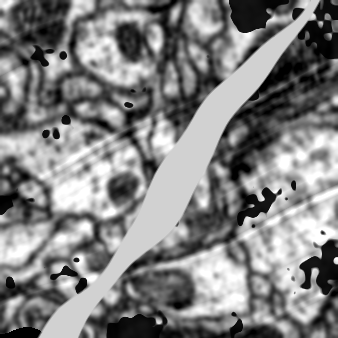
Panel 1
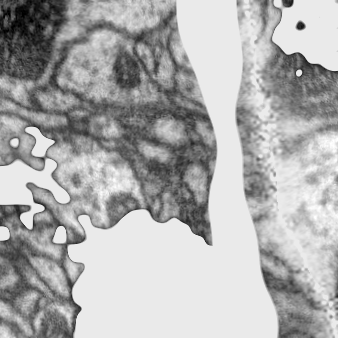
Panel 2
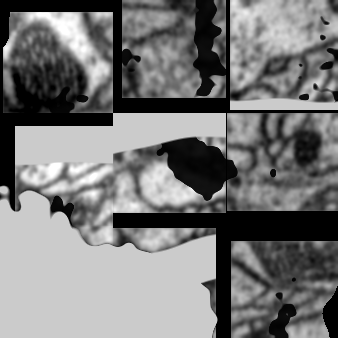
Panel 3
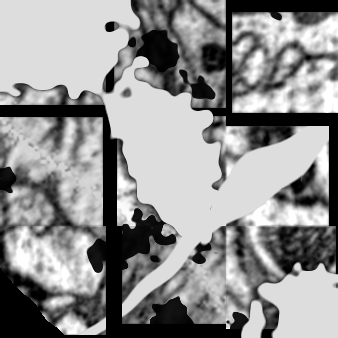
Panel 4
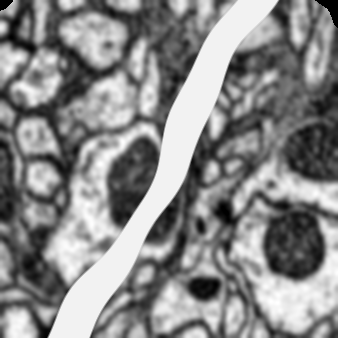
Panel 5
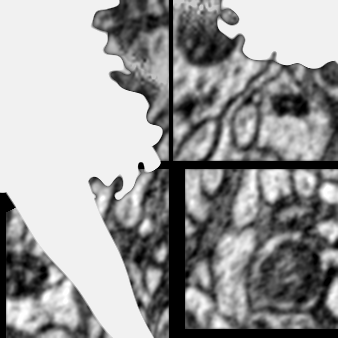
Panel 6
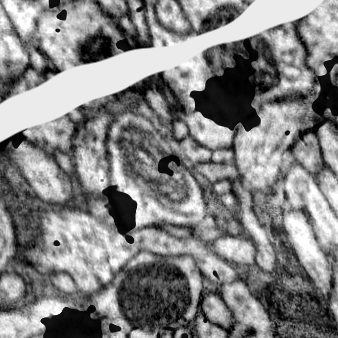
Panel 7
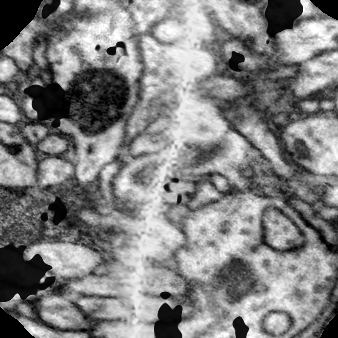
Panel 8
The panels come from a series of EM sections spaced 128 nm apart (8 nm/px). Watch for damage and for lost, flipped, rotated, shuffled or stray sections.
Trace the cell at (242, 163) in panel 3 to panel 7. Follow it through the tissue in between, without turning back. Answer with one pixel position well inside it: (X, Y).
(80, 37)

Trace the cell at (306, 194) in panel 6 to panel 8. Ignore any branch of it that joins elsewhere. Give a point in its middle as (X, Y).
(34, 133)

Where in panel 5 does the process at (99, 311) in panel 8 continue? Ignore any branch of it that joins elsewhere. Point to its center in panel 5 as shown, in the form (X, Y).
(300, 23)

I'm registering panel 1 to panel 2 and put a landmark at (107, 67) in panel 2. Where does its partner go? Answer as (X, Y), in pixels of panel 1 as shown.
(113, 48)

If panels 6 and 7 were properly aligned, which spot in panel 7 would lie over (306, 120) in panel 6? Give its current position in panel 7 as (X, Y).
(86, 55)

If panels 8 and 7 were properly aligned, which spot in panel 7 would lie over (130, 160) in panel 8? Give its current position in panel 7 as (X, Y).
(182, 227)

